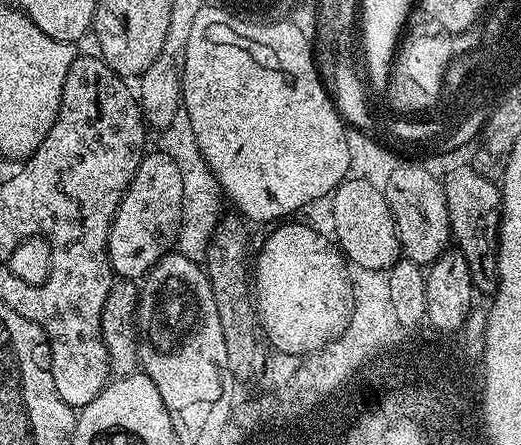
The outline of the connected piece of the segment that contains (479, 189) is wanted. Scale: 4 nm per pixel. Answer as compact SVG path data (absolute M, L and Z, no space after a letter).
M457 172L449 177L450 213L449 232L456 248L467 259L467 267L471 269L473 288L478 294L492 294L497 287L497 259L495 241L492 236L485 237L485 228L500 220L501 208L496 206L496 194L493 187L472 177L472 173Z

